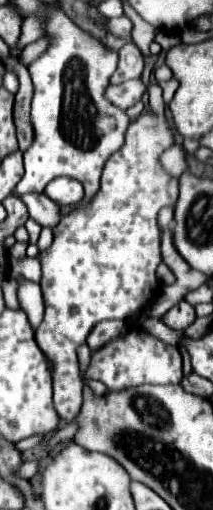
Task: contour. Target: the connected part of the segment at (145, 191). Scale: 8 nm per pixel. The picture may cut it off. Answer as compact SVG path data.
M149 85L149 105L153 115L139 115L133 119L127 127L123 147L115 151L105 163L97 197L73 209L69 215L63 215L59 225L53 229L53 245L43 255L39 255L43 267L41 289L45 299L45 319L35 331L35 339L55 365L53 403L59 417L67 423L79 415L83 403L83 379L77 363L77 347L85 343L95 323L105 319L127 319L135 311L147 307L159 287L155 275L155 269L161 263L161 231L157 225L157 213L163 207L175 205L179 195L179 179L171 177L159 163L161 153L175 143L173 131L165 117L165 103L159 85Z

